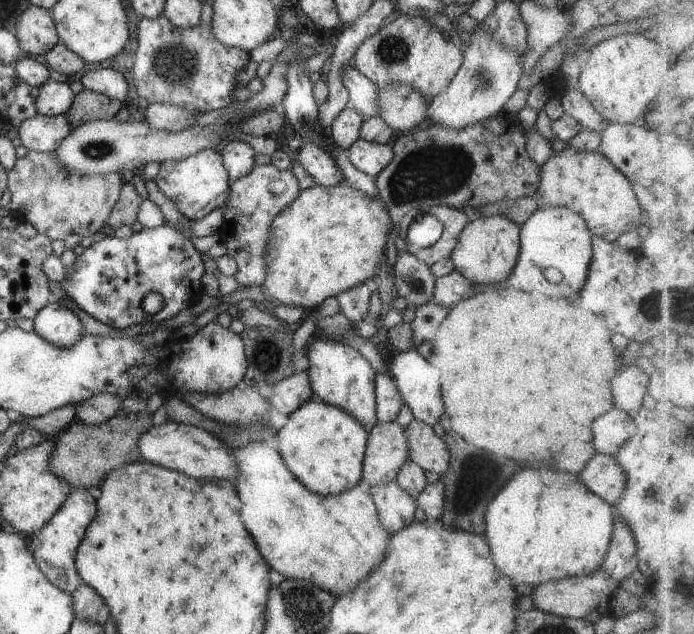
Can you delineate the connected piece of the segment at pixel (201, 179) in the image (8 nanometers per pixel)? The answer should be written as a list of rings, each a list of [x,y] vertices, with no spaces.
[[[213,149],[197,152],[181,161],[162,163],[153,181],[162,194],[174,202],[176,208],[190,220],[202,218],[224,207],[231,195],[232,181],[223,163],[223,156]]]

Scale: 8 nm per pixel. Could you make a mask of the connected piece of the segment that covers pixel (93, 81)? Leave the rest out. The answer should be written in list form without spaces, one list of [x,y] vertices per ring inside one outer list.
[[[92,70],[86,72],[81,80],[84,89],[88,89],[111,99],[126,100],[128,84],[124,75],[117,70]]]

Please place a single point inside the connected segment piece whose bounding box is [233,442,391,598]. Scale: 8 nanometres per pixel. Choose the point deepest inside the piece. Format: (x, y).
(335, 542)

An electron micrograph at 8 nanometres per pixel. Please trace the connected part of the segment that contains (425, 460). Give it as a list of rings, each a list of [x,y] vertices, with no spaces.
[[[416,419],[403,429],[407,436],[410,460],[421,466],[422,470],[442,476],[449,469],[451,459],[445,440],[436,435],[432,426]]]

